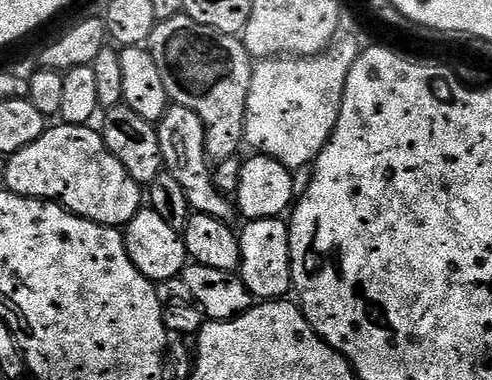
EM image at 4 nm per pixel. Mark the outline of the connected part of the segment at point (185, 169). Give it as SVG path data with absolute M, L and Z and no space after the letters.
M172 104L163 118L157 122L157 128L159 151L163 154L166 172L175 176L177 183L181 183L181 187L185 187L185 195L189 199L192 210L215 217L219 221L230 222L233 205L215 185L213 165L205 151L205 126L199 116L189 111L189 107Z

